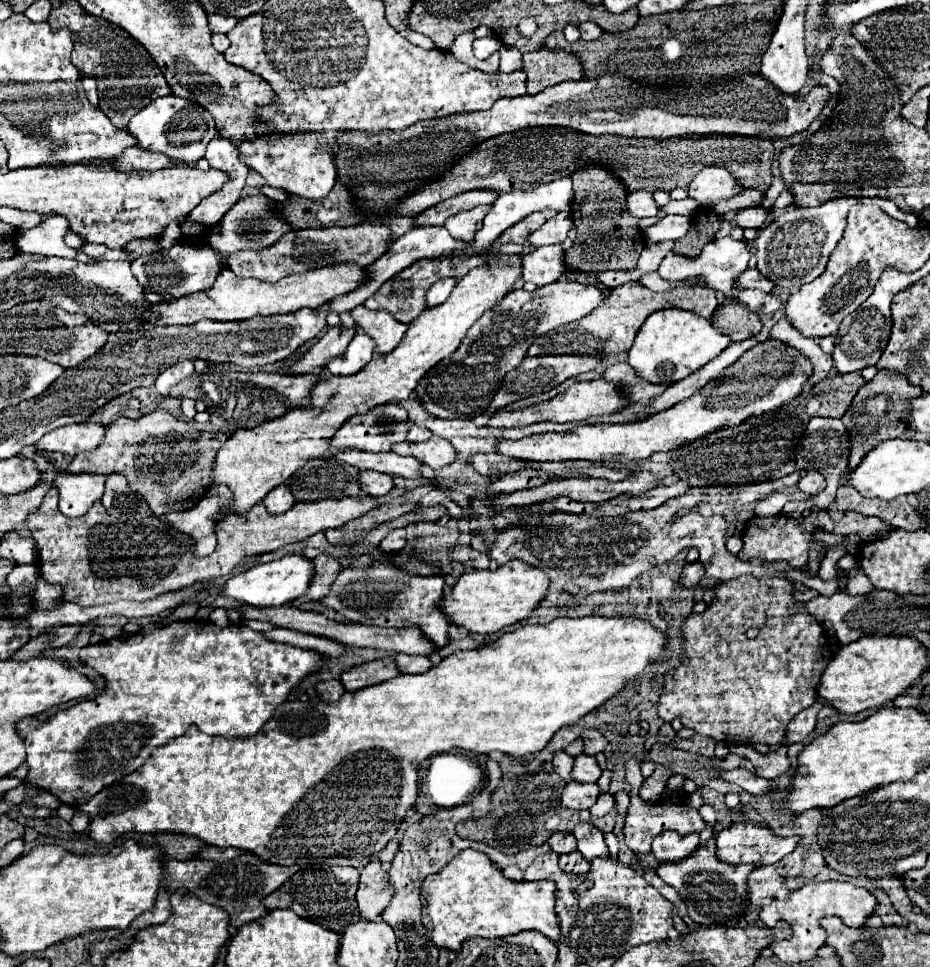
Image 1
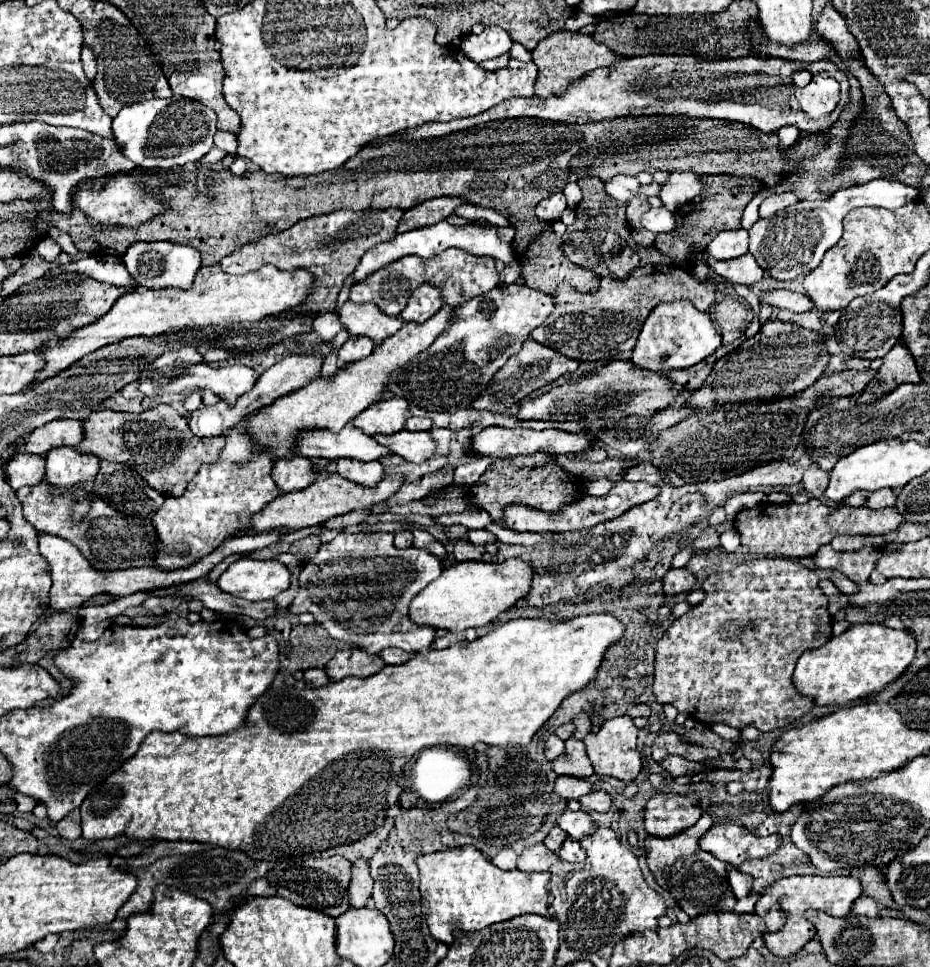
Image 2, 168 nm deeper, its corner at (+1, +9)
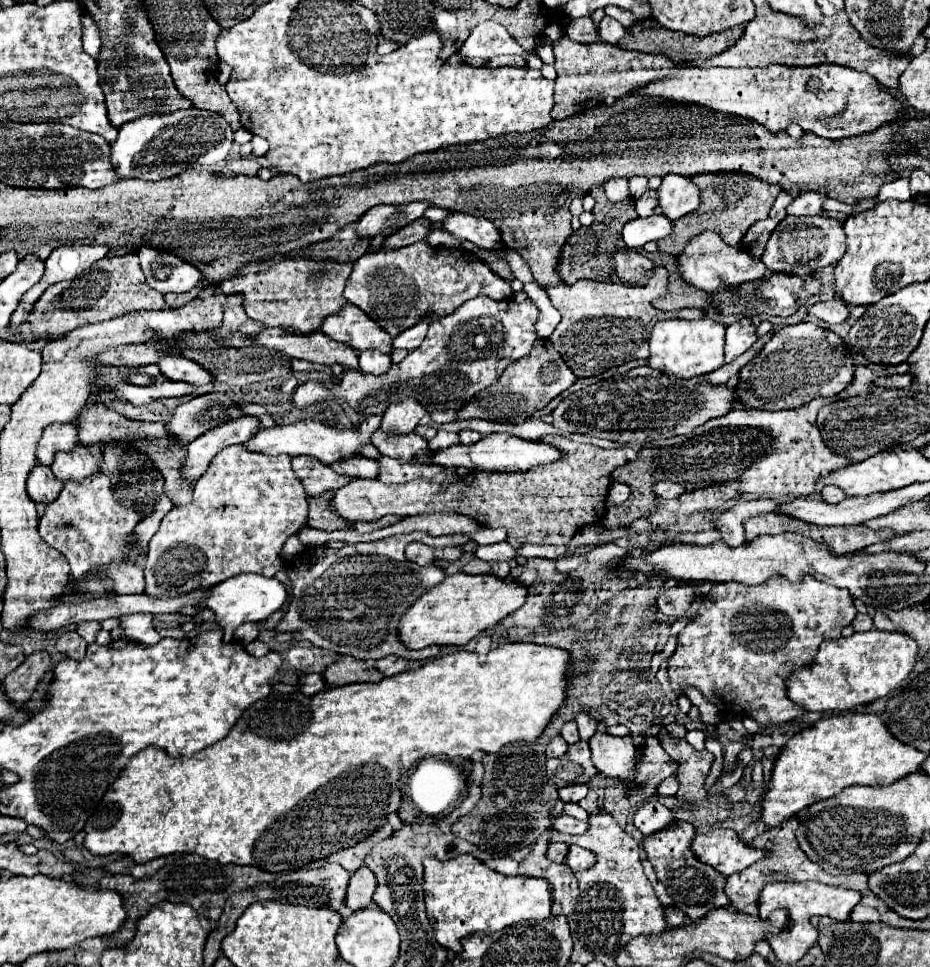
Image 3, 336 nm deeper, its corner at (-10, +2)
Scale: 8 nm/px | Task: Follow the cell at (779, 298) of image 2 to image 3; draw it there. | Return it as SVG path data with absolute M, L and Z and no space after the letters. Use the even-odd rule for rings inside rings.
M835 297L831 301L821 301L809 307L809 315L823 319L827 323L843 323L849 317L849 311L851 311L849 305L841 301L841 297Z

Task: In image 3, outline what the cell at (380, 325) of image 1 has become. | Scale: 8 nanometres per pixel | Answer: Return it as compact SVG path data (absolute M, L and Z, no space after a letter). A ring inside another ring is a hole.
M345 303L343 309L323 319L321 331L335 341L347 343L351 349L367 351L377 349L385 355L393 353L393 339L375 325L359 307Z

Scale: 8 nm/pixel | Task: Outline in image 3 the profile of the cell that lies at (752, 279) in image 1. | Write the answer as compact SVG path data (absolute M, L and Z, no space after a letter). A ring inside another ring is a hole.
M703 231L687 243L683 253L679 253L677 271L685 283L701 291L713 293L715 289L719 289L719 285L741 285L747 281L763 279L767 273L767 267L761 263L761 259L747 255L743 249L723 243L723 239L717 233Z

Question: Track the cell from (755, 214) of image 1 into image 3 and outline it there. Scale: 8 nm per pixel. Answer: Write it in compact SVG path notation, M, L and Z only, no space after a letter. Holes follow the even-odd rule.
M817 191L805 193L787 207L787 213L789 215L823 215L825 199L829 199L829 195L825 193L817 193Z

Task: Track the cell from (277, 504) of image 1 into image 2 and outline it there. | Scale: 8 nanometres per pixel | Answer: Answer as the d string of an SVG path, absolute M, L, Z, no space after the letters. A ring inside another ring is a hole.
M300 454L292 456L290 460L282 458L274 462L272 478L276 482L276 488L284 492L296 492L306 486L310 486L318 474L312 474L312 462Z

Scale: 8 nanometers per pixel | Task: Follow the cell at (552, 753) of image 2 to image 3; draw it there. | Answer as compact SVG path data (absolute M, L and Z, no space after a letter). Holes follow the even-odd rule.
M555 735L551 739L551 743L545 747L547 757L563 757L565 751L567 751L567 743L565 743L565 739L561 735Z

